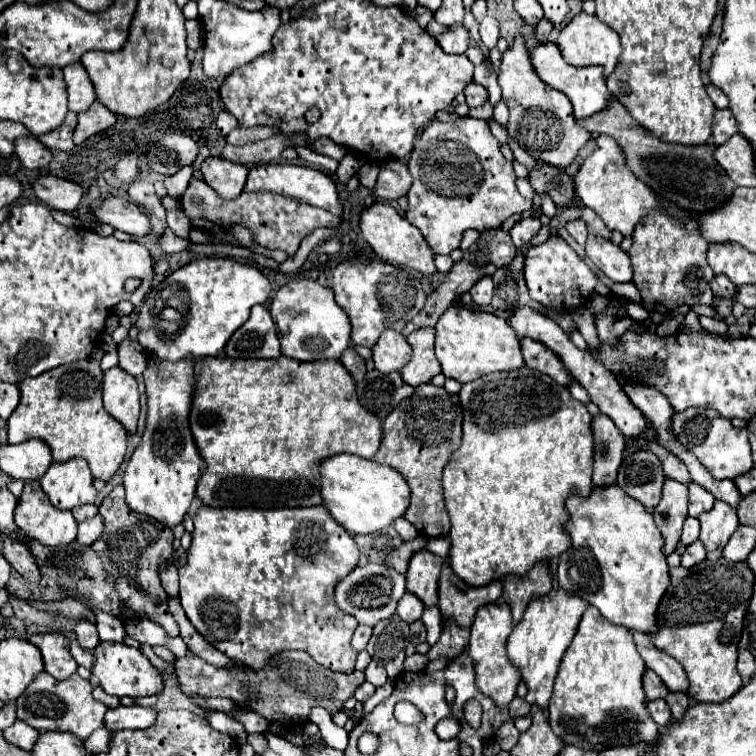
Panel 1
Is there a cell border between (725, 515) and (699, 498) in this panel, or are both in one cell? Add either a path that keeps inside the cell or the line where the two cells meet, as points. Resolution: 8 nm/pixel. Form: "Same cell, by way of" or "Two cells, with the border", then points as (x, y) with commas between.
Two cells, with the border (697, 517), (700, 514), (703, 514), (704, 512), (709, 512), (710, 510), (712, 510), (715, 499)

